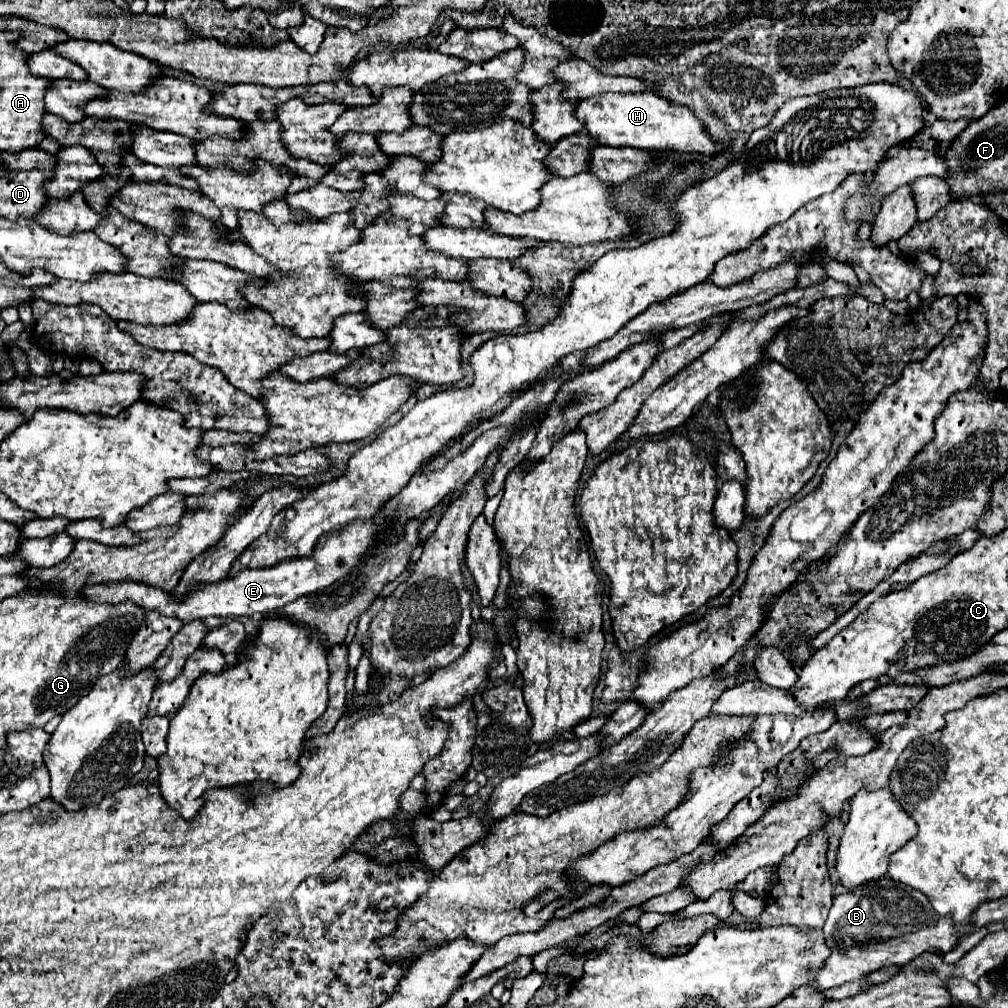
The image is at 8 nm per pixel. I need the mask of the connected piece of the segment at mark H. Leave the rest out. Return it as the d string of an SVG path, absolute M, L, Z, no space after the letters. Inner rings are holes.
M604 92L598 96L578 100L576 112L584 128L600 144L606 146L630 146L642 150L678 150L678 152L702 152L716 154L726 144L716 142L704 130L704 124L686 106L674 106L654 92Z

